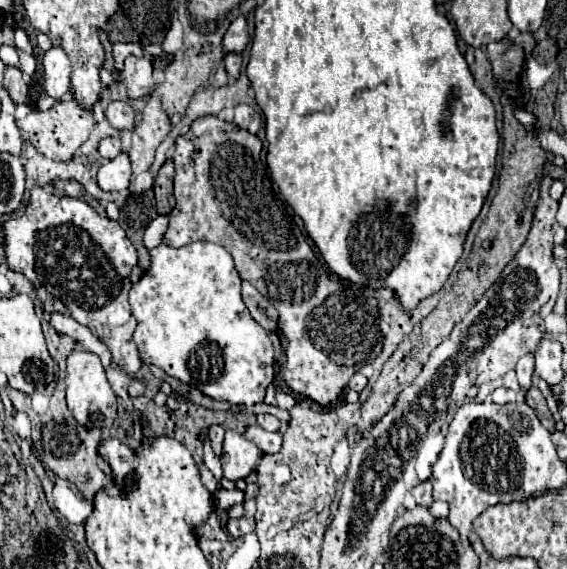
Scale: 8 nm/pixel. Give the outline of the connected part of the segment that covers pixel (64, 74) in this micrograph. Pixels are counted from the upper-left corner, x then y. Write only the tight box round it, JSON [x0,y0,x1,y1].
[44,45,70,99]

